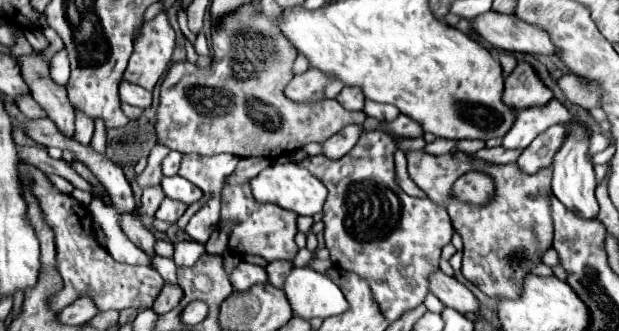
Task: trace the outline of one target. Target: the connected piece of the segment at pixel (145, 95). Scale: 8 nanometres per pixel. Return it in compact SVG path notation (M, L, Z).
M122 80L120 82L120 100L128 102L128 104L136 104L140 108L146 108L146 104L152 104L152 92Z

